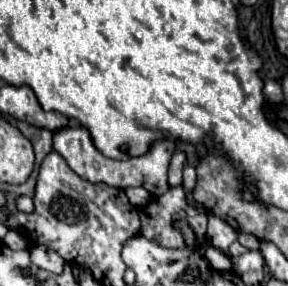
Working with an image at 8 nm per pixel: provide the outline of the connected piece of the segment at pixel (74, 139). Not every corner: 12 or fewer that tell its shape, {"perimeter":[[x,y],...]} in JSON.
{"perimeter":[[86,128],[54,132],[54,150],[88,182],[142,186],[168,186],[172,140],[116,162],[102,156]]}

